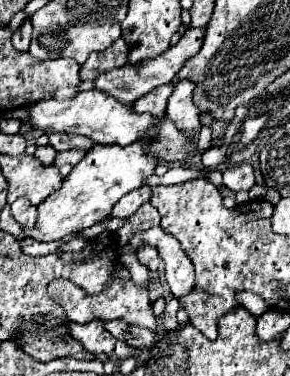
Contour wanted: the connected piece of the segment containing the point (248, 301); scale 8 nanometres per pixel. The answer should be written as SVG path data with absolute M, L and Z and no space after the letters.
M244 291L242 295L238 295L238 299L240 299L240 305L244 305L252 315L260 317L260 315L266 313L266 303L262 303L262 297L260 295L254 295L254 293Z

